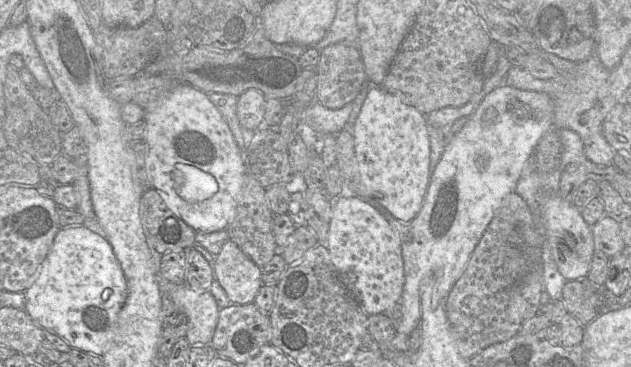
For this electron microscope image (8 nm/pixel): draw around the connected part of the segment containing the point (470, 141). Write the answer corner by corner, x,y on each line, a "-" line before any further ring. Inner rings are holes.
509,85
495,88
446,144
431,173
417,216
404,224
384,210
384,217
400,241
404,267
400,298
403,315
394,337
398,349
407,350
407,337
419,326
424,279
434,277
438,292
442,296
448,295
495,212
505,197
515,190
522,169
532,158
537,143
554,126
553,121
554,106
547,94

